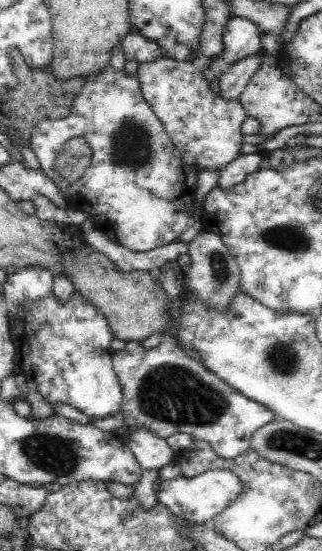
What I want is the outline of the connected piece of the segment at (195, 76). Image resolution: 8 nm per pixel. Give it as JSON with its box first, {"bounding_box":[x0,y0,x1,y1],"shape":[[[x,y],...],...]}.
{"bounding_box":[137,57,248,171],"shape":[[[170,57],[139,63],[137,79],[145,101],[164,123],[166,133],[181,151],[183,161],[196,171],[223,170],[240,154],[244,134],[241,124],[248,117],[240,100],[225,101],[214,94],[197,63]]]}

